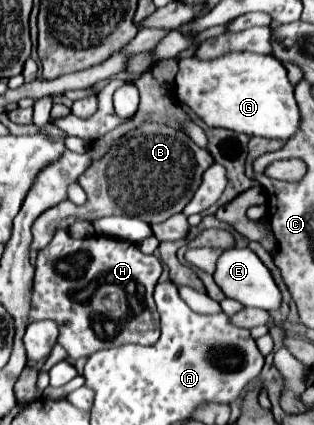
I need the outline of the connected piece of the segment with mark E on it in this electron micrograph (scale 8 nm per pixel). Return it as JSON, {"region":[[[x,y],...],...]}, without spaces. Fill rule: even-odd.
{"region":[[[231,248],[225,250],[219,260],[217,260],[217,270],[213,274],[217,286],[225,292],[227,298],[233,298],[237,302],[241,302],[243,306],[251,306],[251,308],[261,308],[261,310],[277,310],[281,308],[283,296],[281,290],[277,288],[269,268],[259,260],[259,256],[249,250],[249,248]]]}

